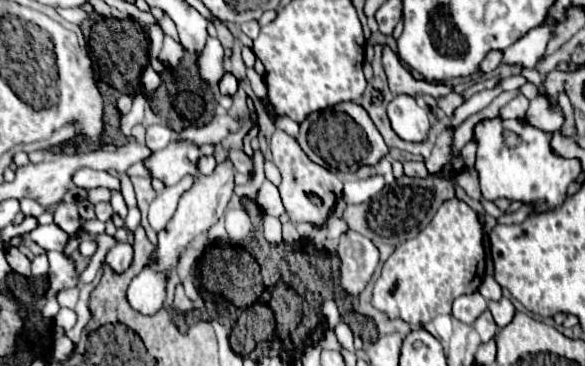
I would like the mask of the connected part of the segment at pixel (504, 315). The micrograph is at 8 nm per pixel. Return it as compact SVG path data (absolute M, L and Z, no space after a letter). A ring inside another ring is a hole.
M502 298L498 302L488 302L488 310L494 316L494 322L498 324L498 328L504 328L512 318L514 318L514 306L508 298Z

